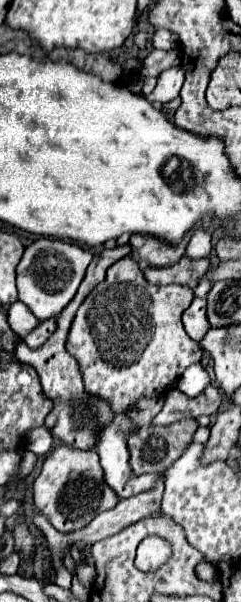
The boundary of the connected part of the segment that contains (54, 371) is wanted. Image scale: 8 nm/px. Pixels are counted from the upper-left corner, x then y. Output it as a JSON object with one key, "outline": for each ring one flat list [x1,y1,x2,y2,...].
{"outline":[[118,245,118,247,114,247,114,249,104,249,102,253,94,255,92,265,88,267,86,277,84,277,78,293,76,293,74,299,70,301,70,305,64,309,64,313,60,313,60,317,58,317,58,329,56,329,56,333,54,333,40,349,29,349,26,344,23,344,22,340,16,344,16,358,18,361,22,361,22,363,32,365,32,367,38,371,40,381,42,381,42,391,44,391,44,395,54,401,54,409,52,409,50,415,46,417,44,425,46,425,46,423,52,423,52,425,58,425,58,427,60,427,60,421,68,421,68,443,66,443,66,445,72,445,72,447,82,449,82,451,94,449,94,433,98,433,96,429,100,429,102,425,110,425,110,421,114,421,116,413,110,409,110,405,106,405,106,401,102,401,100,397,92,397,90,393,86,393,80,365,78,365,78,361,74,361,74,357,66,351,64,343,66,343,66,337,68,337,68,329,70,329,70,325,72,325,72,317,74,317,74,313,78,311,78,307,80,307,80,303,84,301,84,297,106,277,106,269,108,269,108,267,110,267,112,263,116,263,118,259,126,257,128,253,130,253,130,245]]}

